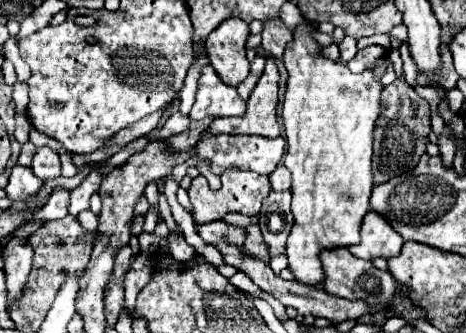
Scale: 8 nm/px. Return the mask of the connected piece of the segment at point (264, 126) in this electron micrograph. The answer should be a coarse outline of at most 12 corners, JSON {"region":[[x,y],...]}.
{"region":[[266,61],[242,117],[210,123],[210,133],[278,137],[278,69]]}

